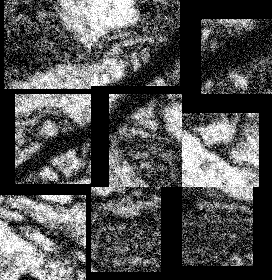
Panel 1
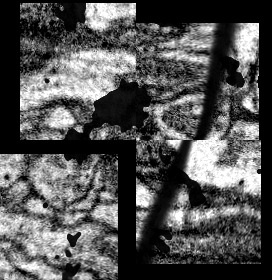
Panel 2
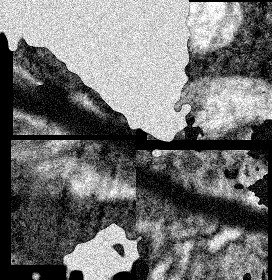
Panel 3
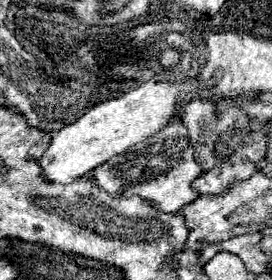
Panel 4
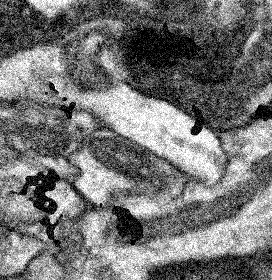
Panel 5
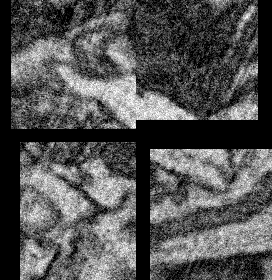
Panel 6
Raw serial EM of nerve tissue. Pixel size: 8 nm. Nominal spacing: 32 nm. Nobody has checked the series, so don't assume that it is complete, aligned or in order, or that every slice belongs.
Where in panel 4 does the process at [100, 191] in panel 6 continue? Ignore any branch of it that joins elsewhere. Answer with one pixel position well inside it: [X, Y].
[161, 173]

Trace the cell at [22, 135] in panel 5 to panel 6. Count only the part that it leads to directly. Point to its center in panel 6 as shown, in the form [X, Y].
[59, 120]

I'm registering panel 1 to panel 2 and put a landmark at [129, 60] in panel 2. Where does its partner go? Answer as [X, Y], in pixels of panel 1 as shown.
[114, 71]

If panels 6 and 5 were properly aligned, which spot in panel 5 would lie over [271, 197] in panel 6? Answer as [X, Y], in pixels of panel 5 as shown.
[262, 186]

